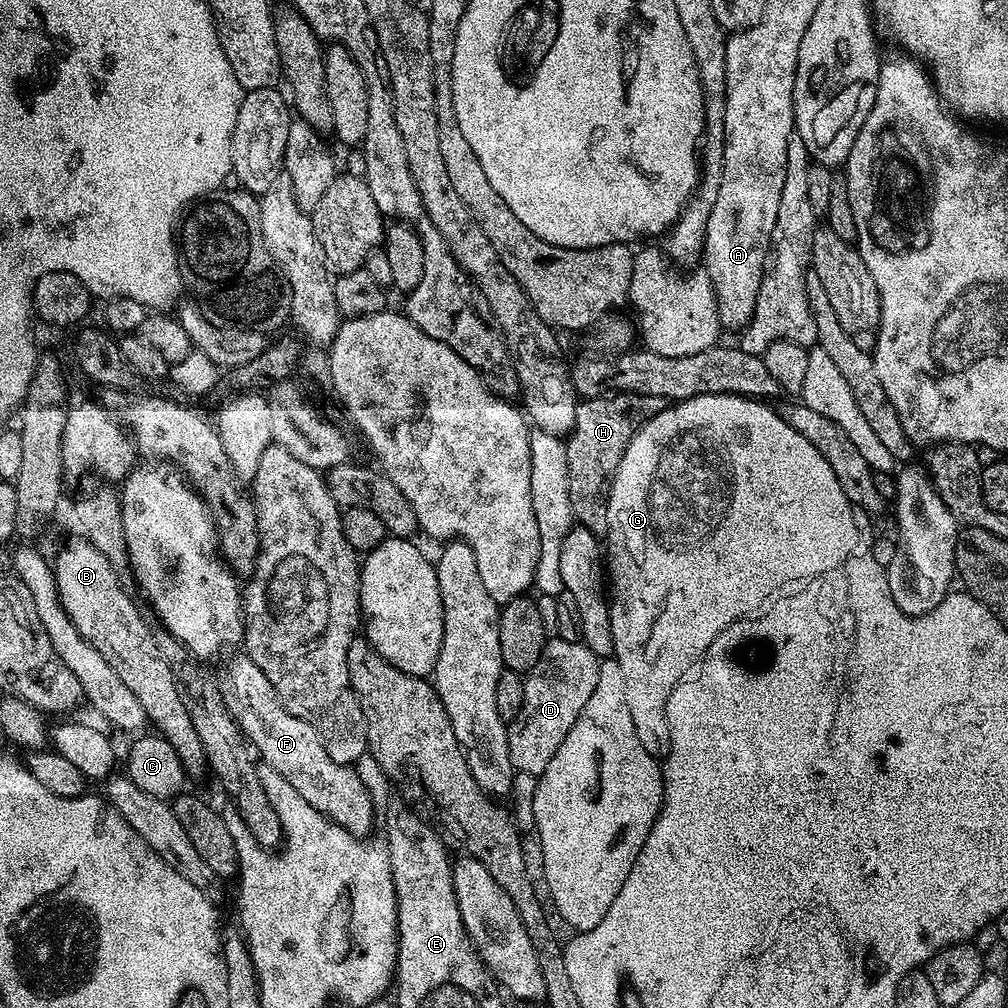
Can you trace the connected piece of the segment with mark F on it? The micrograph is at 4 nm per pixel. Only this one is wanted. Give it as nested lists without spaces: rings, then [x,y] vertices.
[[[239,654],[224,668],[224,680],[219,681],[220,692],[228,707],[228,713],[244,733],[247,743],[258,753],[259,759],[267,767],[280,774],[314,810],[318,811],[340,828],[345,828],[351,836],[367,837],[372,828],[372,795],[361,782],[355,767],[334,762],[326,754],[326,746],[320,736],[306,722],[290,714],[282,706],[276,691],[266,676],[247,654]]]

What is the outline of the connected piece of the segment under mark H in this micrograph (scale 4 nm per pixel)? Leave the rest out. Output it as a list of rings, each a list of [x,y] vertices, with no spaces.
[[[613,394],[593,400],[581,399],[576,406],[576,421],[566,437],[566,482],[573,521],[593,532],[597,538],[608,531],[608,491],[618,462],[641,424],[657,416],[666,402],[657,396]]]

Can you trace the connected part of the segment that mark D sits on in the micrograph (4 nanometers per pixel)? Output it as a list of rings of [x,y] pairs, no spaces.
[[[549,639],[543,656],[527,673],[522,710],[508,728],[508,753],[517,773],[525,772],[536,778],[546,770],[558,746],[562,746],[562,738],[566,738],[570,726],[574,726],[578,714],[582,714],[582,706],[586,706],[590,694],[594,694],[600,660],[583,642],[575,643]]]

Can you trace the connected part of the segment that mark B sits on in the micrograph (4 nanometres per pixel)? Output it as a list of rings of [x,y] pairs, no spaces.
[[[77,538],[77,540],[70,541],[57,554],[52,573],[56,579],[60,605],[62,610],[66,610],[70,622],[74,622],[74,630],[78,630],[78,634],[82,634],[82,638],[86,638],[86,642],[90,642],[90,646],[94,646],[94,650],[98,650],[98,654],[102,654],[102,658],[110,664],[114,674],[118,674],[118,678],[122,678],[122,682],[126,682],[130,694],[134,694],[134,698],[138,698],[138,702],[142,702],[142,710],[147,723],[153,724],[156,727],[153,729],[163,736],[166,742],[170,742],[170,746],[176,751],[182,762],[185,773],[189,777],[205,775],[206,761],[202,742],[198,742],[198,734],[194,731],[194,722],[190,722],[190,714],[186,714],[186,708],[182,706],[182,700],[176,690],[176,681],[172,679],[172,666],[160,651],[157,637],[152,637],[147,622],[140,617],[135,602],[128,597],[127,590],[120,585],[120,580],[116,577],[119,576],[117,569],[112,567],[106,554],[102,554],[102,550],[94,547],[89,540]]]

